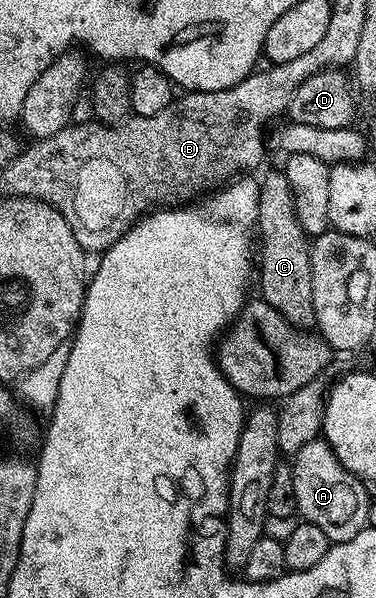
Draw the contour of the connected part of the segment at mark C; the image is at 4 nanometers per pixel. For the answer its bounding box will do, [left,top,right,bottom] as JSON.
[256,169,315,328]

